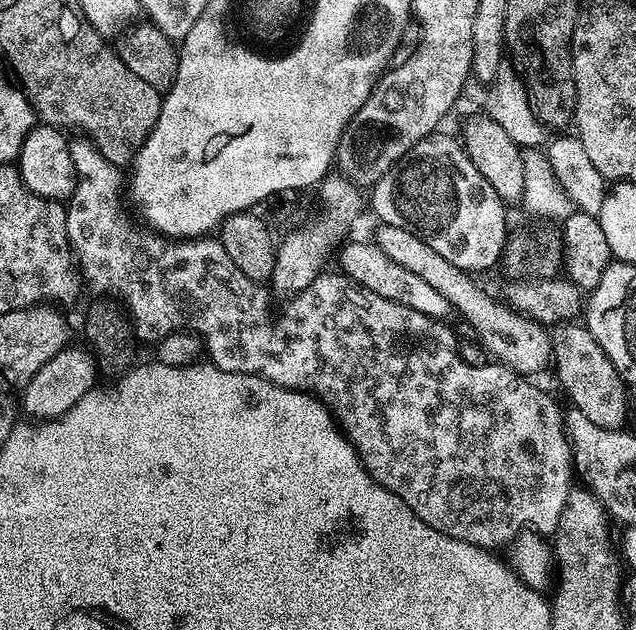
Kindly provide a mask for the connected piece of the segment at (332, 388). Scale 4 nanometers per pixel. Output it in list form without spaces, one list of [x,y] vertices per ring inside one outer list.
[[[80,134],[69,139],[68,149],[70,158],[74,162],[76,171],[76,189],[66,201],[68,213],[66,214],[66,234],[72,247],[73,257],[82,273],[83,279],[88,280],[100,292],[117,292],[124,299],[123,305],[134,325],[134,335],[137,341],[152,340],[158,342],[162,337],[169,336],[171,332],[189,331],[196,333],[204,341],[206,356],[213,364],[217,364],[227,372],[241,372],[251,376],[263,376],[271,384],[277,384],[283,388],[289,388],[295,392],[307,392],[321,400],[325,408],[329,409],[341,433],[346,434],[346,439],[356,452],[361,466],[368,472],[368,476],[390,494],[402,498],[426,526],[434,526],[442,534],[450,538],[458,538],[462,542],[476,544],[479,548],[498,550],[516,539],[521,532],[529,528],[541,534],[555,533],[562,506],[566,502],[572,478],[574,479],[574,453],[566,431],[566,416],[558,405],[552,401],[548,392],[543,392],[536,384],[531,384],[527,375],[515,372],[507,366],[497,366],[489,362],[483,366],[466,366],[458,354],[456,345],[458,336],[455,336],[444,320],[436,320],[426,314],[418,314],[418,310],[410,310],[406,306],[398,306],[398,302],[390,302],[390,298],[378,298],[370,290],[349,280],[339,271],[324,270],[305,289],[291,297],[292,312],[284,312],[280,316],[280,332],[272,325],[272,304],[268,301],[269,289],[259,280],[246,278],[234,262],[230,262],[230,254],[216,238],[169,238],[151,227],[139,228],[128,217],[124,209],[124,196],[126,200],[126,176],[122,173],[121,165],[110,162],[106,154],[100,152],[100,147],[87,135]]]

